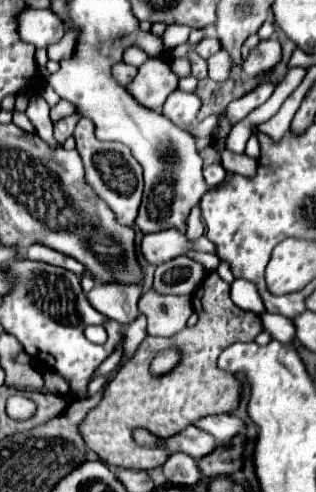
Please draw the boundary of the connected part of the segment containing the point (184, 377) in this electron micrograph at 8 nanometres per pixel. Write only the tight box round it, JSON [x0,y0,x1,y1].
[79,272,263,470]

